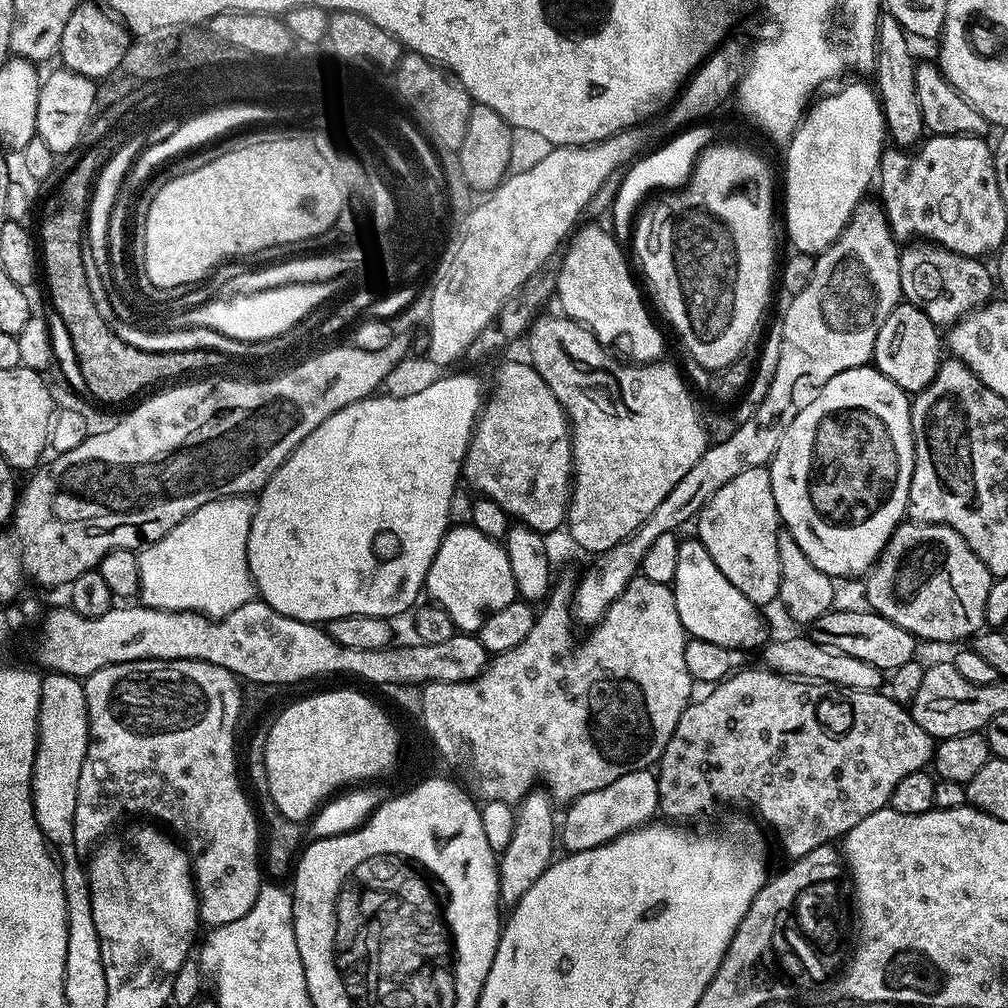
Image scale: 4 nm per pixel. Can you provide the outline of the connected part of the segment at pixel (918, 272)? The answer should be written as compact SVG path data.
M939 246L920 247L924 248L905 247L901 251L900 295L907 303L922 310L930 322L938 326L957 324L963 316L970 315L993 299L994 276L983 259L958 256L955 252L945 252Z

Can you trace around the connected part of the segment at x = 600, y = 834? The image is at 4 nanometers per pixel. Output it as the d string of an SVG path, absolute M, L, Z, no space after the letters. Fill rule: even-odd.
M643 768L631 772L618 778L618 782L610 782L610 786L602 786L602 790L590 790L567 805L568 813L562 816L562 844L568 852L594 850L594 846L602 846L635 828L644 827L655 817L652 815L657 815L659 807L655 771Z

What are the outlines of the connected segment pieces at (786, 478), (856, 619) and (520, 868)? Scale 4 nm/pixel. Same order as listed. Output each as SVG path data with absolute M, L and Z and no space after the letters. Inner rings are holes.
M874 366L846 370L842 374L830 378L830 382L826 382L826 386L820 388L818 398L814 398L814 402L810 402L810 406L806 406L806 410L802 410L802 414L798 414L798 418L794 418L794 422L790 422L786 434L782 434L782 442L778 442L778 450L770 461L774 502L780 515L781 525L791 534L794 542L798 542L798 546L802 546L802 554L806 554L806 558L810 558L810 562L814 562L814 566L818 566L818 570L822 570L827 576L833 578L839 578L839 576L863 577L868 569L876 563L876 557L880 555L886 542L894 534L894 530L905 519L915 457L916 444L912 440L912 410L909 393L903 392L894 382L890 382L890 378L886 378Z
M833 610L822 614L807 629L806 635L822 646L834 646L834 650L842 650L853 658L862 658L862 662L870 662L870 666L878 666L881 670L894 670L898 666L906 666L917 655L916 637L910 635L902 626L879 616L877 612L839 612Z
M533 790L520 801L516 808L516 825L514 838L510 838L510 846L498 856L500 874L500 902L504 906L514 906L538 882L538 878L553 863L552 847L558 844L558 812L554 809L554 801L547 791Z

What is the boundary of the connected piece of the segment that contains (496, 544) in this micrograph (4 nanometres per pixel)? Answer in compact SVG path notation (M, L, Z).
M452 526L444 533L424 587L427 595L432 595L431 603L442 608L453 620L454 628L464 634L479 633L490 614L517 599L514 574L503 543L471 526Z

